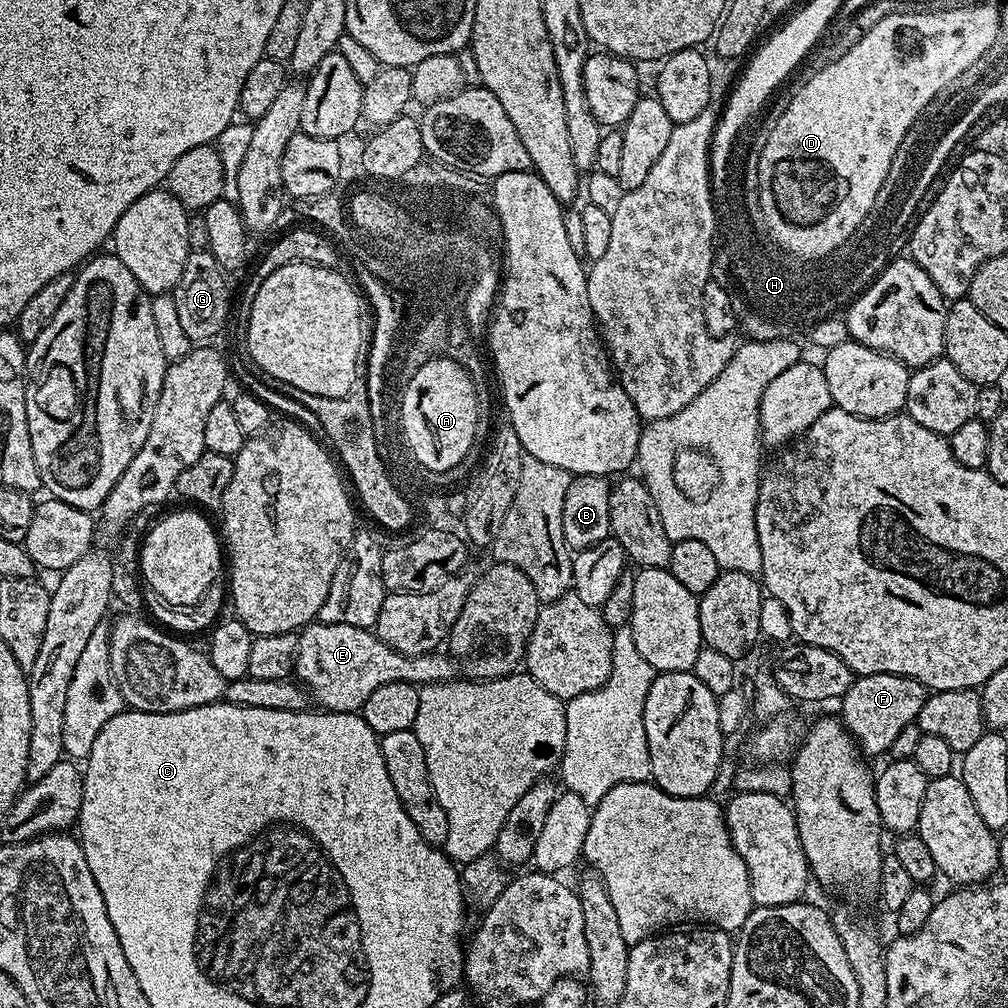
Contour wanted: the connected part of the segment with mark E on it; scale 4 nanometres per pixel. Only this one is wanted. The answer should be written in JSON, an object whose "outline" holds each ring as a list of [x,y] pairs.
{"outline":[[[313,622],[298,632],[295,679],[315,703],[316,700],[320,703],[317,705],[321,709],[329,712],[359,713],[366,698],[370,698],[378,686],[386,686],[386,682],[406,682],[417,686],[442,684],[453,679],[457,672],[451,655],[443,651],[407,656],[379,640],[375,631],[367,628]]]}

